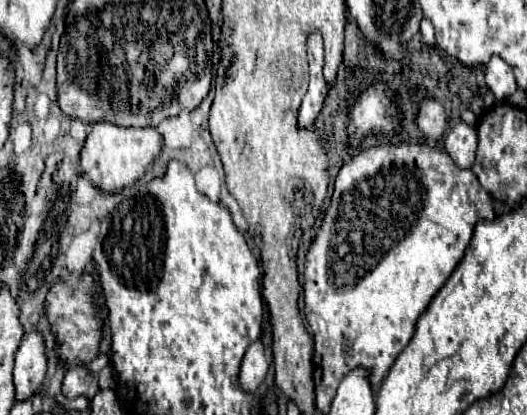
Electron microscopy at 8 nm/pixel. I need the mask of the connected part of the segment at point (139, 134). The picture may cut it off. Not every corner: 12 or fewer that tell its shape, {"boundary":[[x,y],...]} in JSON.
{"boundary":[[97,122],[79,164],[101,192],[145,174],[163,138],[155,128]]}

